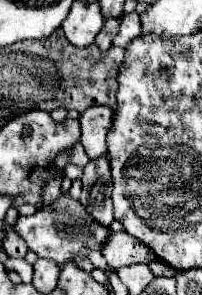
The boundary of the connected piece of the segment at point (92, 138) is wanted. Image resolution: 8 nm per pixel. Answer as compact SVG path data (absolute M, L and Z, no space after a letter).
M91 106L79 118L81 142L91 160L105 154L105 138L113 126L113 110L107 106Z

